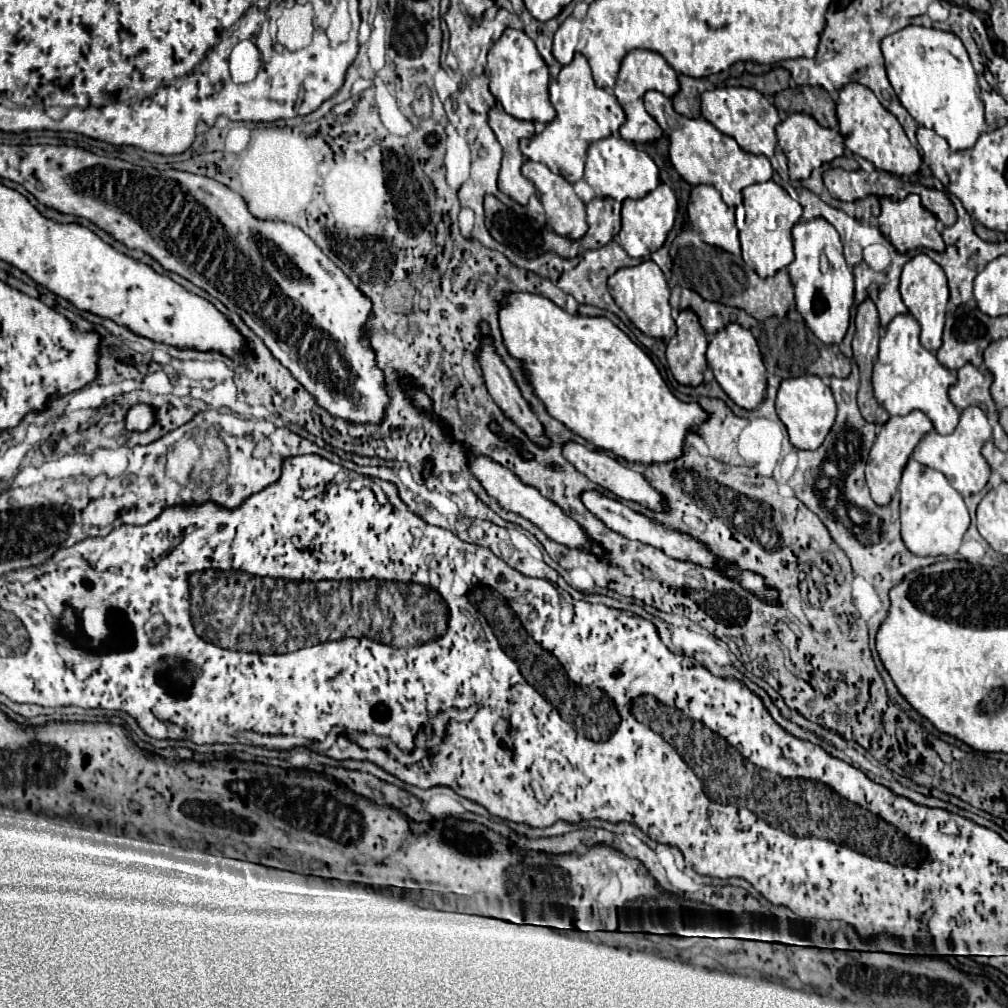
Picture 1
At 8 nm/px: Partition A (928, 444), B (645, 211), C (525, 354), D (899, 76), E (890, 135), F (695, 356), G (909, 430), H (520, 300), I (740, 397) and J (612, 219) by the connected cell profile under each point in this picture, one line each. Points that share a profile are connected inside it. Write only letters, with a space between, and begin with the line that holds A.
A
B
C H
D
E
F
G
I
J

